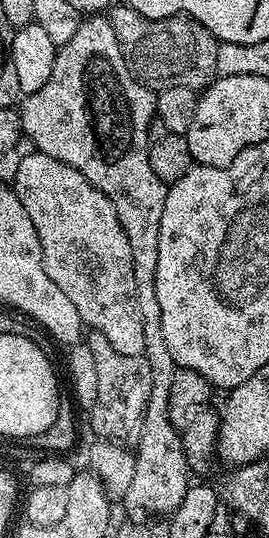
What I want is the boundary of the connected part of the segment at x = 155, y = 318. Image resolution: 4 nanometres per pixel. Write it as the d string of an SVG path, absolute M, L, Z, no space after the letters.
M88 16L81 21L78 32L74 32L74 36L70 36L70 40L66 40L66 44L57 49L54 72L50 80L46 80L46 84L42 84L38 92L23 95L18 113L23 137L31 142L39 153L54 156L70 164L70 168L78 168L78 172L82 172L82 176L86 176L86 180L90 180L90 184L94 184L94 188L98 188L98 192L105 194L110 204L114 204L114 212L118 212L118 220L126 232L126 240L130 240L134 264L134 292L138 312L142 316L142 333L146 335L143 356L152 369L152 383L140 441L134 446L134 480L130 480L126 503L128 502L132 510L141 510L144 513L141 515L144 516L170 516L178 508L178 504L182 504L182 496L186 496L190 485L190 471L186 464L186 452L182 452L181 431L177 423L170 420L168 412L170 376L174 376L178 367L162 336L162 308L158 308L156 291L160 221L168 195L168 186L158 180L158 176L154 176L154 168L150 168L148 155L148 129L156 118L156 94L128 71L122 48L118 44L118 36L114 36L114 28L110 28L107 17Z

